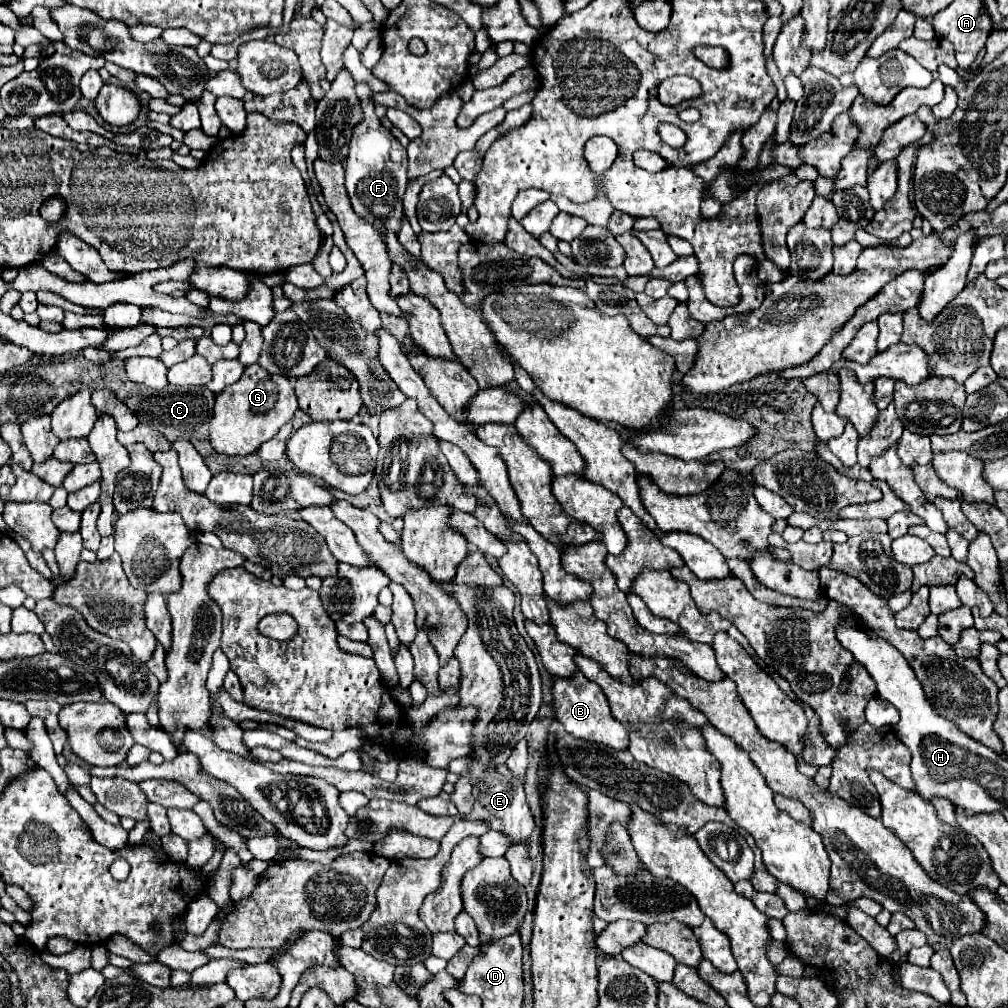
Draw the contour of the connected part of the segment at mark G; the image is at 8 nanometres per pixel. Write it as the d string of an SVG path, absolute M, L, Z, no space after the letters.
M257 364L245 368L241 380L225 388L215 398L213 418L209 424L209 440L215 452L227 456L253 454L267 438L273 438L283 424L287 424L297 410L297 396L285 376L263 372Z

